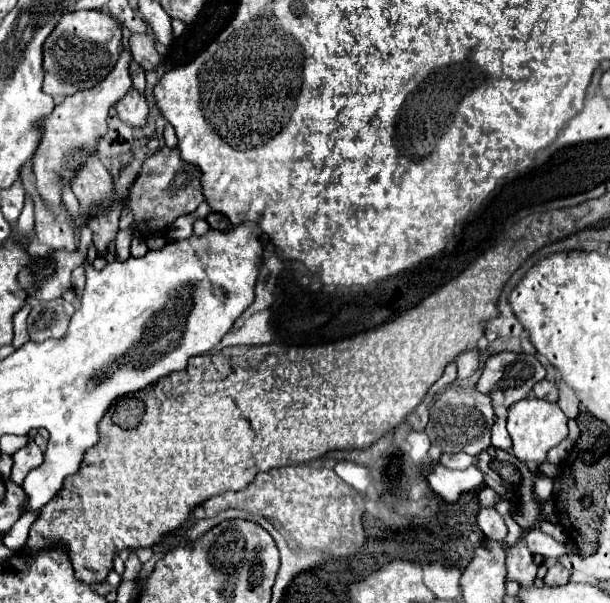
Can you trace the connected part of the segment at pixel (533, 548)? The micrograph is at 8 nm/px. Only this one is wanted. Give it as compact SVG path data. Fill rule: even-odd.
M533 529L527 535L527 547L531 553L539 553L547 559L559 559L561 555L565 555L565 543L557 543L551 535L543 533L541 529Z

